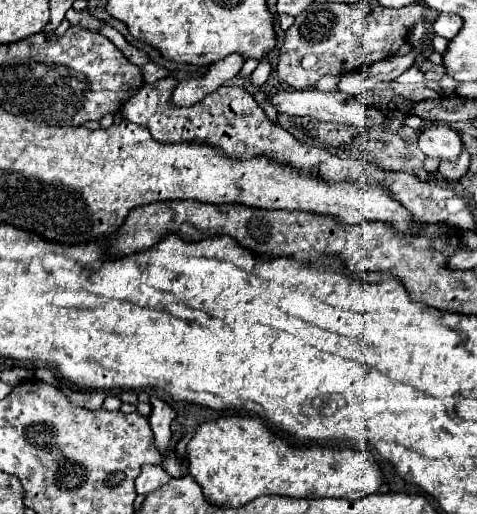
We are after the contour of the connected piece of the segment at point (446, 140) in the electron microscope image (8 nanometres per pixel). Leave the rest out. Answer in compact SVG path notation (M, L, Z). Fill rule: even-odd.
M433 126L419 136L419 148L425 156L455 162L461 156L461 136L445 126Z

